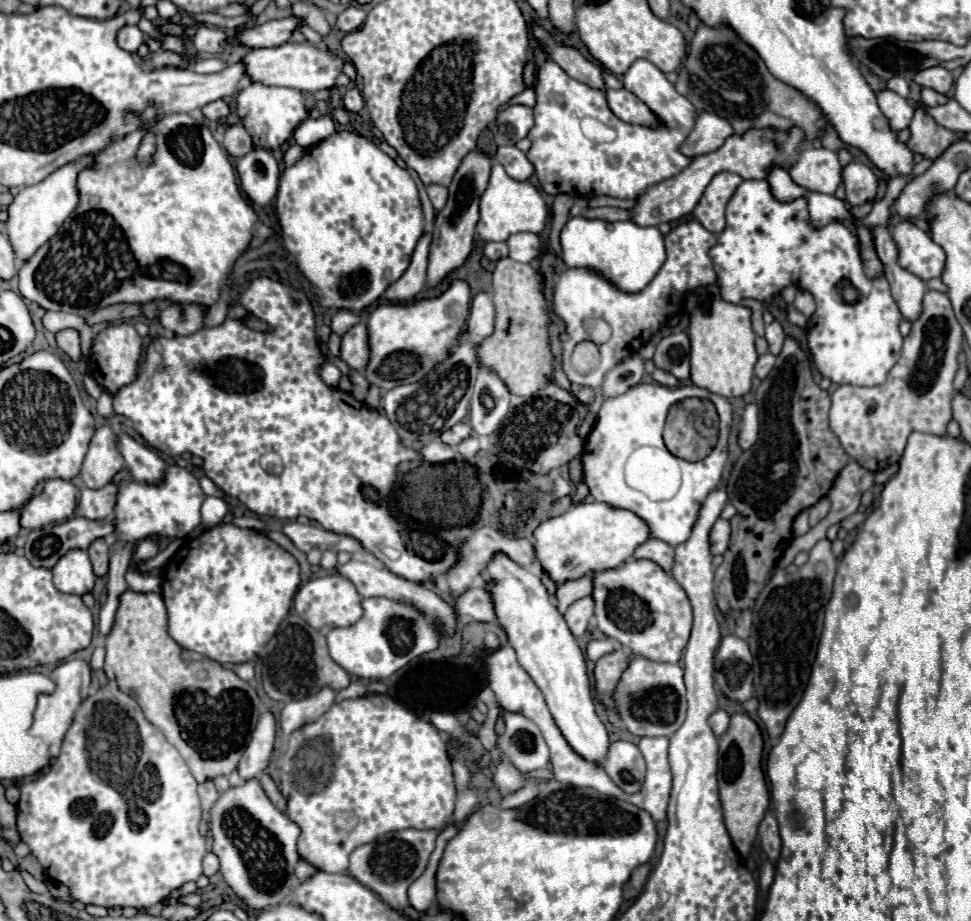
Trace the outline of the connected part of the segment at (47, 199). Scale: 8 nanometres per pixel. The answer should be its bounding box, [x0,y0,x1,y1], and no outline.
[6,155,94,263]

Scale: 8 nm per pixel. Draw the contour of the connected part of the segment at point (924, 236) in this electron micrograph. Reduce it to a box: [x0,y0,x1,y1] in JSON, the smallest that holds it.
[892,221,944,281]

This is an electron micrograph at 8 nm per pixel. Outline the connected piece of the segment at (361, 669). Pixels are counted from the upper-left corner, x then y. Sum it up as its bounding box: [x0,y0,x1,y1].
[328,597,438,679]

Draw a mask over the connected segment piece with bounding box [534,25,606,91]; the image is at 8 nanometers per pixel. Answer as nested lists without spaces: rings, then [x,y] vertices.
[[[534,25],[534,37],[544,43],[544,49],[550,53],[550,57],[576,81],[592,87],[592,89],[606,89],[604,77],[602,77],[602,67],[590,63],[588,59],[582,57],[580,51],[568,45],[558,45],[540,25]]]

